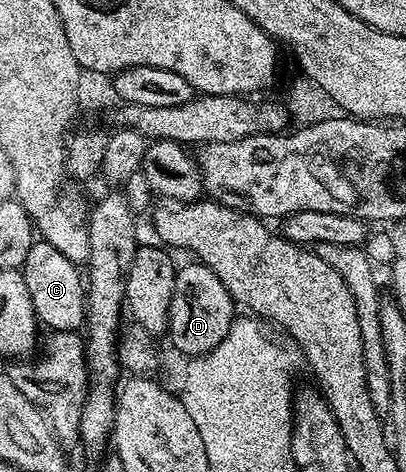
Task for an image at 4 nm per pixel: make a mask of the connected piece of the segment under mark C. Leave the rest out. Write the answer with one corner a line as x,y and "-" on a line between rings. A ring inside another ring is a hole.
44,240
34,241
33,247
27,252
27,260
23,267
27,292
31,296
33,313
37,316
37,321
42,327
49,330
76,330
80,331
85,325
85,292
86,283
83,281
83,274
79,271
78,263
72,262
59,248
52,246
50,242

